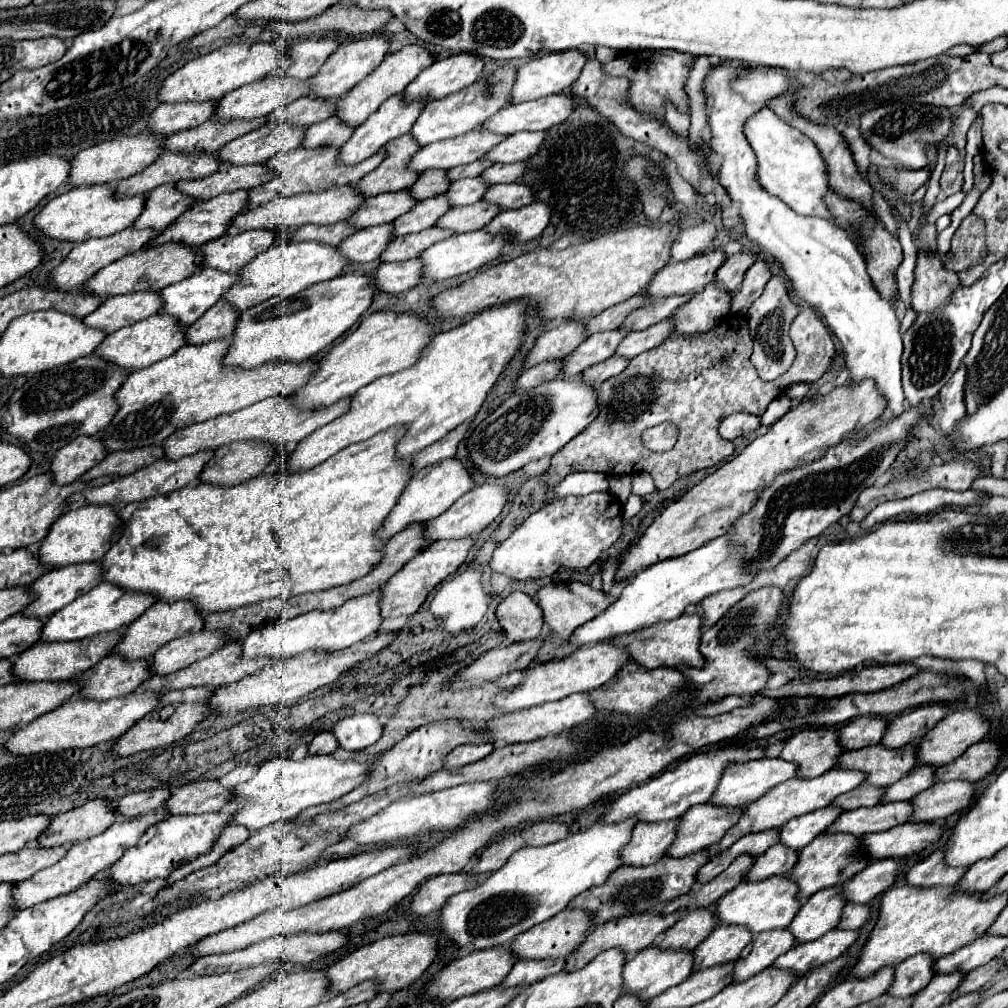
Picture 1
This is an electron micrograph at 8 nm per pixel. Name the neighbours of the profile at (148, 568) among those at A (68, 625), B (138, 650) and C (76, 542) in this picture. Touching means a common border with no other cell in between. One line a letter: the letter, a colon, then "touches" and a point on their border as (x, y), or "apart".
A: touches (130, 591)
B: touches (185, 601)
C: touches (120, 533)

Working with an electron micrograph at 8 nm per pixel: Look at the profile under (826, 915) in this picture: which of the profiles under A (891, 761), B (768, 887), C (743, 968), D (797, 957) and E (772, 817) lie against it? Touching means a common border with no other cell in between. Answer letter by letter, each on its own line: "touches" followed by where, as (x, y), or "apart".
A: apart
B: touches (795, 915)
C: touches (792, 934)
D: touches (817, 938)
E: apart

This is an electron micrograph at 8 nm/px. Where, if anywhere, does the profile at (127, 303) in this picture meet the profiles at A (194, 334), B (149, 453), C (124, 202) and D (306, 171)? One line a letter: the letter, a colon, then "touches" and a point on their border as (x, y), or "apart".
A: apart
B: apart
C: apart
D: apart

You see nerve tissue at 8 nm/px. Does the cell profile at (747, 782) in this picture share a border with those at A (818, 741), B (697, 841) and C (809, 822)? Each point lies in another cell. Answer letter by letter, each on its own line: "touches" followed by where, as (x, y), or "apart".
A: touches (792, 762)
B: touches (726, 806)
C: apart

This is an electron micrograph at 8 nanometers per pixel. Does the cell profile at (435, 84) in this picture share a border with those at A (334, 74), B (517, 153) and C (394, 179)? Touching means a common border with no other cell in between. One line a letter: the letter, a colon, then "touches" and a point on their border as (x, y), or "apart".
A: apart
B: apart
C: apart

